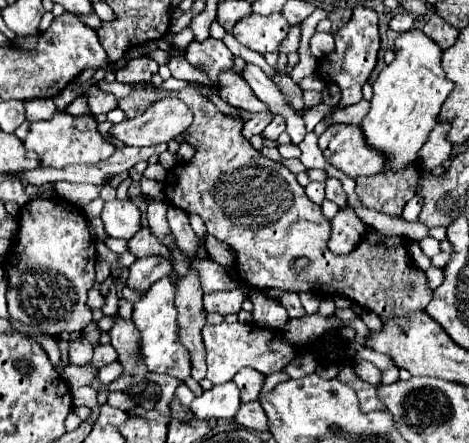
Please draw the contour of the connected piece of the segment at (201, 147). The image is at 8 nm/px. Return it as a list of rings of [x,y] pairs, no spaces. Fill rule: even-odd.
[[[137,83],[131,95],[119,99],[119,107],[127,113],[127,117],[135,117],[147,111],[147,107],[163,97],[181,99],[189,105],[189,109],[195,115],[195,121],[187,129],[187,143],[195,147],[195,157],[189,163],[179,163],[175,169],[167,173],[165,195],[169,203],[173,203],[175,207],[187,213],[201,215],[201,219],[207,225],[207,233],[227,243],[235,251],[237,273],[241,281],[257,289],[299,289],[317,293],[319,297],[335,297],[335,293],[341,293],[383,319],[407,317],[413,313],[423,313],[427,309],[427,305],[433,299],[433,289],[429,287],[425,271],[415,269],[405,237],[387,237],[369,227],[365,239],[359,243],[355,251],[351,251],[349,255],[335,255],[327,247],[331,237],[331,221],[321,213],[321,205],[309,201],[305,187],[297,183],[295,173],[291,173],[283,163],[265,159],[257,149],[253,149],[251,143],[241,137],[243,121],[221,113],[215,107],[215,103],[203,97],[193,83],[189,83],[181,91],[159,93],[151,91],[145,83]],[[297,257],[307,257],[311,261],[311,269],[307,269],[307,273],[291,273],[291,261]]]

